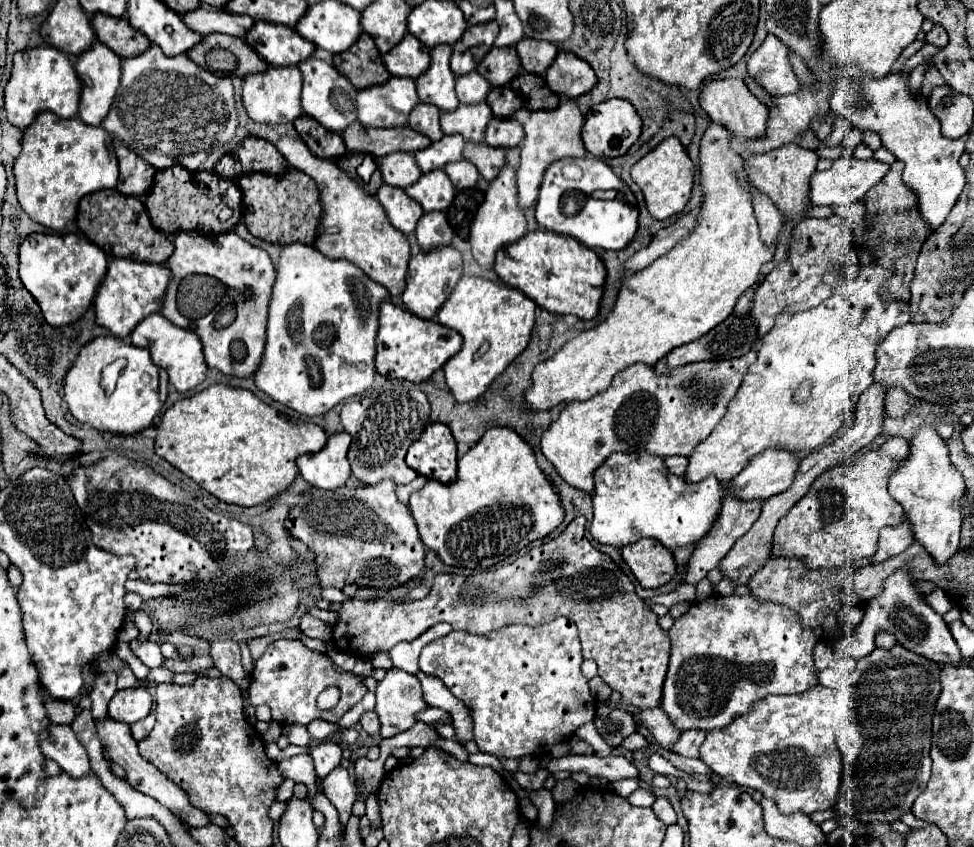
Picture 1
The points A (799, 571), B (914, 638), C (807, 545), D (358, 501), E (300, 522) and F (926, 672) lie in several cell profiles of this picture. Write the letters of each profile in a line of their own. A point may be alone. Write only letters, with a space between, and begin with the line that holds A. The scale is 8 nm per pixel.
A
B
C
D E
F

